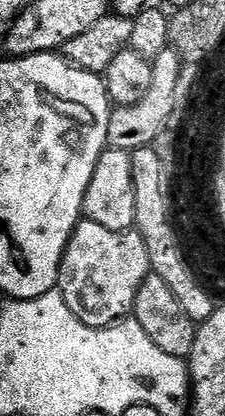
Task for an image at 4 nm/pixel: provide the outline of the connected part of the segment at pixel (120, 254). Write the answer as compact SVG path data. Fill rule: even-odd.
M85 218L79 220L72 230L58 267L57 291L61 292L68 310L84 326L93 328L107 328L109 324L117 324L133 313L136 294L146 276L151 275L150 259L146 239L137 230L121 232L120 230L107 230L100 226L100 222L92 222Z

